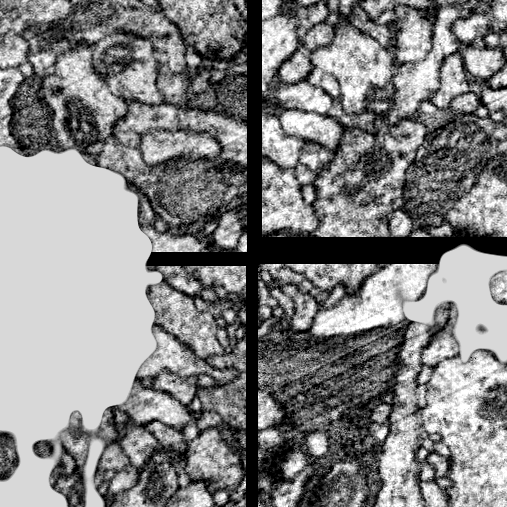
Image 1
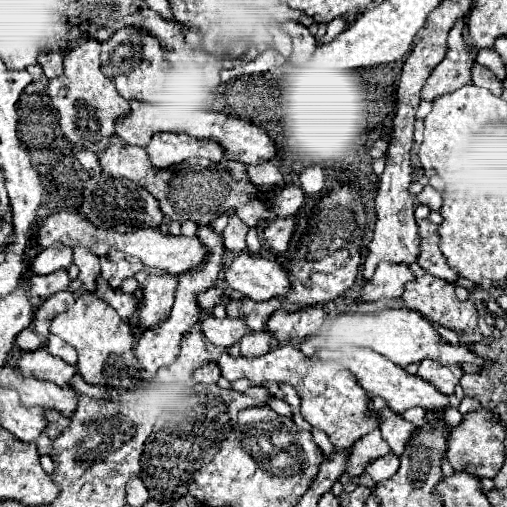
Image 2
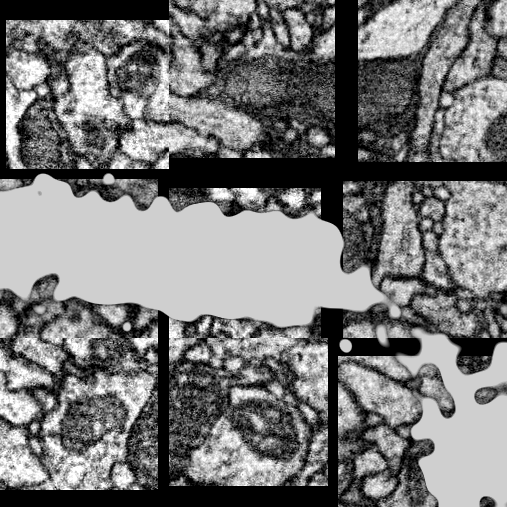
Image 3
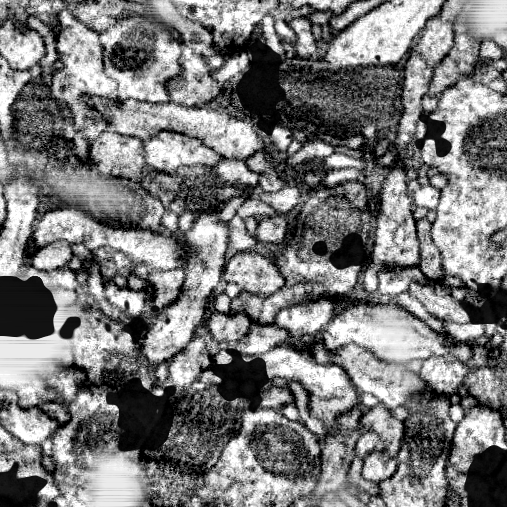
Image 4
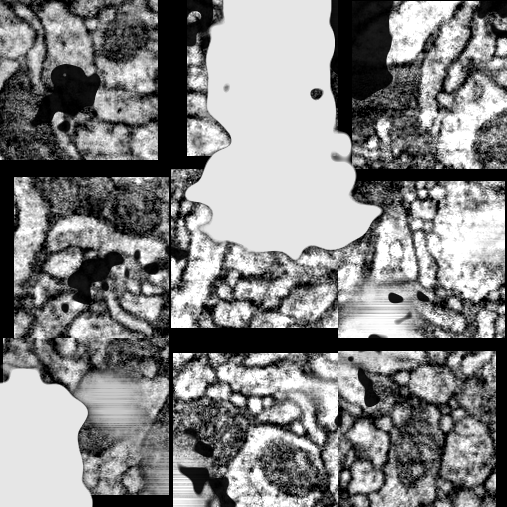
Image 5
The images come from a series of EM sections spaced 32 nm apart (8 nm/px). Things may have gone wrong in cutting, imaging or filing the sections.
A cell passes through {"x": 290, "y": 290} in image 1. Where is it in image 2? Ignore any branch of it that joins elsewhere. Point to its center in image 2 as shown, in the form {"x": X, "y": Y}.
{"x": 305, "y": 43}

